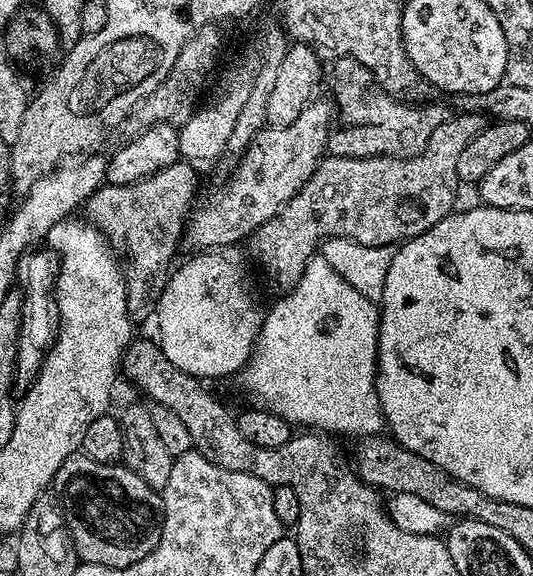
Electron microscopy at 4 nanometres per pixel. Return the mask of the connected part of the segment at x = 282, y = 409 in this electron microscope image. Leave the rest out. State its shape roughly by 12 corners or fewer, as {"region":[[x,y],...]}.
{"region":[[322,256],[241,371],[299,428],[379,436],[379,312]]}

